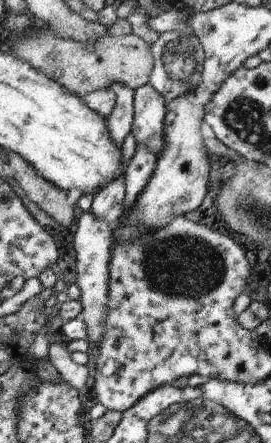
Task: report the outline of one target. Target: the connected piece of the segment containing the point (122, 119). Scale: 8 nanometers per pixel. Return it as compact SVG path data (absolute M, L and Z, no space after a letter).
M120 83L112 84L110 89L116 94L116 107L106 120L111 140L122 149L126 136L132 131L135 91Z

